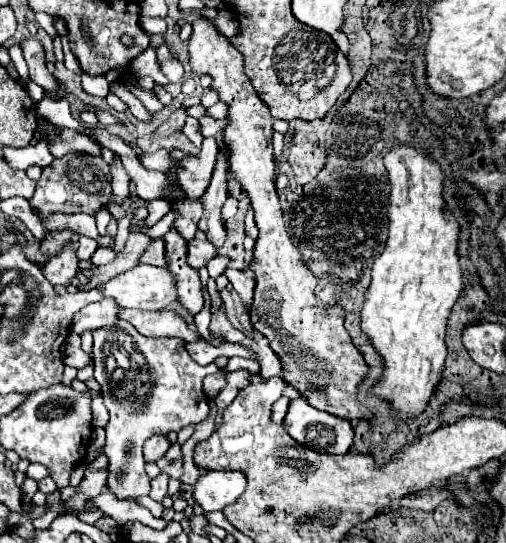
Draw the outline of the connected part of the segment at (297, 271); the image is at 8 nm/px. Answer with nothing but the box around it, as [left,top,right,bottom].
[189,16,373,420]

